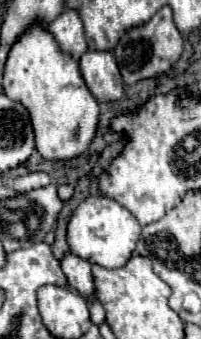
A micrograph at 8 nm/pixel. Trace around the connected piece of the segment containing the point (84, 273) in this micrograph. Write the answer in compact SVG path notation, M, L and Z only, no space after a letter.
M66 254L60 262L68 284L72 288L76 288L82 296L92 296L96 292L94 288L94 274L92 274L92 266L90 262L74 256L74 254Z

